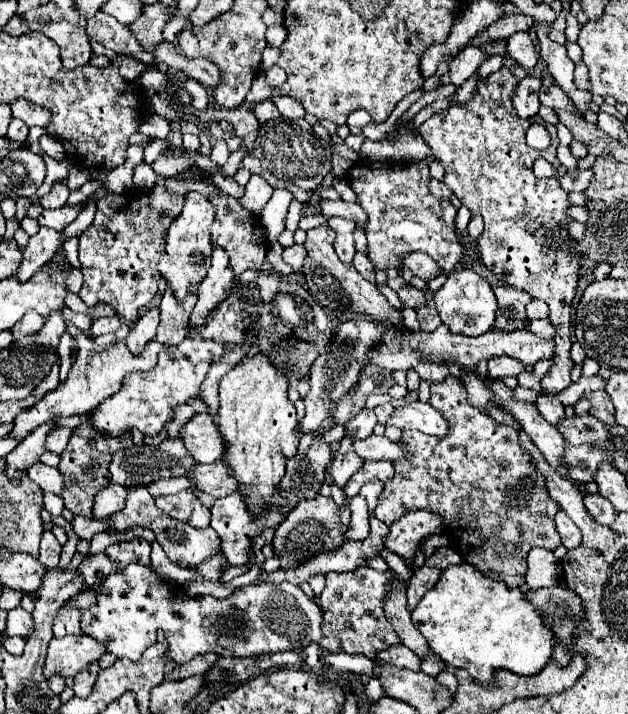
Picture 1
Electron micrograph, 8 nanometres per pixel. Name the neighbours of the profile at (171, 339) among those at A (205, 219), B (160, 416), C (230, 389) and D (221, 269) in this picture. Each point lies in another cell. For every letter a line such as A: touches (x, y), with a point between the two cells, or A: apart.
A: touches (186, 293)
B: touches (177, 344)
C: apart
D: touches (193, 307)

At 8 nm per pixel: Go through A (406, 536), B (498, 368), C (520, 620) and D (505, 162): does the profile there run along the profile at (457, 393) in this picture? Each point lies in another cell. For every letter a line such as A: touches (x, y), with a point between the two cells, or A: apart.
A: touches (424, 509)
B: apart
C: touches (490, 575)
D: apart

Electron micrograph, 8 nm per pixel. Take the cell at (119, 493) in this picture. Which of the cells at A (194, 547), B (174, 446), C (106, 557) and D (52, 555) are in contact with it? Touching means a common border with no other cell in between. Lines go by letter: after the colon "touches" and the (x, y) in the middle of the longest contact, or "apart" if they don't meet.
A: touches (123, 506)
B: touches (119, 484)
C: apart
D: apart

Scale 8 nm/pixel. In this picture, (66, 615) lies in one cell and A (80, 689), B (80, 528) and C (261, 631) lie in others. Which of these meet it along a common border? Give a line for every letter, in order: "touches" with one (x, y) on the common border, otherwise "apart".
A: apart
B: apart
C: touches (79, 621)

